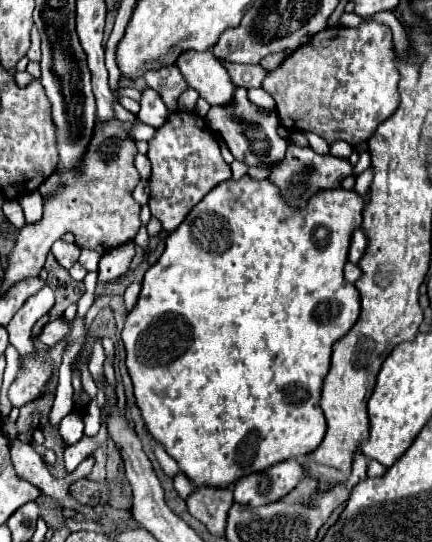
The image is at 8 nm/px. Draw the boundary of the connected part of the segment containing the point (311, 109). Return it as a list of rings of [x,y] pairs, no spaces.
[[[366,22],[358,28],[328,28],[318,32],[308,44],[294,50],[274,72],[262,82],[262,88],[276,100],[276,112],[286,128],[310,130],[332,144],[334,140],[348,140],[352,146],[366,142],[382,120],[390,118],[398,108],[398,56],[392,42],[392,32],[386,24]]]

